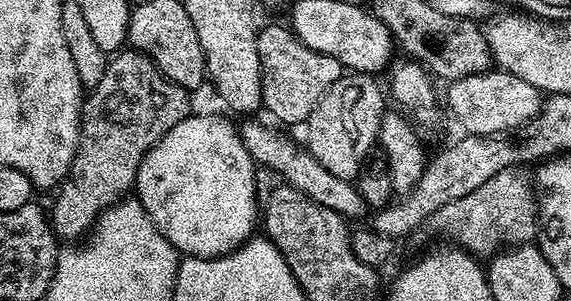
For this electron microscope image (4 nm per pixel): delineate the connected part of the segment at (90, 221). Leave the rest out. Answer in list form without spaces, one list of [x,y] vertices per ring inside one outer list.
[[[122,51],[113,58],[114,61],[106,70],[102,73],[102,78],[98,81],[98,86],[94,90],[89,90],[88,96],[85,98],[84,104],[82,106],[82,135],[78,138],[78,154],[74,156],[74,162],[72,167],[68,171],[68,175],[63,179],[61,185],[58,186],[56,192],[53,194],[54,206],[49,206],[48,216],[53,224],[54,232],[59,238],[65,239],[65,237],[78,237],[83,233],[83,235],[89,234],[93,230],[95,221],[102,216],[102,212],[105,209],[110,208],[111,205],[118,204],[119,201],[123,200],[127,196],[126,193],[135,188],[136,182],[138,180],[138,168],[142,162],[142,158],[146,156],[146,152],[154,148],[154,144],[160,140],[166,132],[170,129],[176,127],[176,123],[180,123],[185,119],[185,117],[191,116],[192,109],[190,109],[190,97],[191,94],[185,89],[181,89],[176,83],[172,83],[164,74],[159,73],[155,69],[154,64],[144,56],[143,53],[137,51]]]

